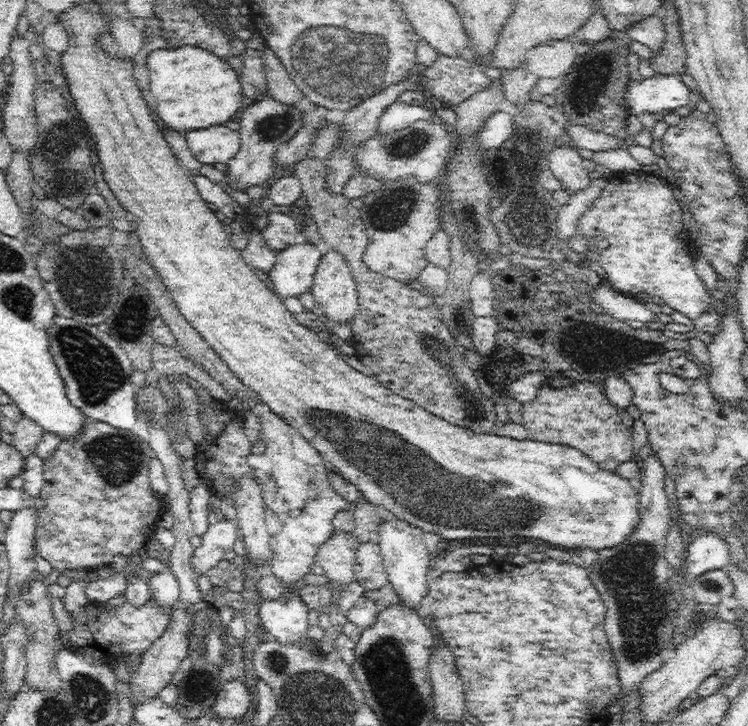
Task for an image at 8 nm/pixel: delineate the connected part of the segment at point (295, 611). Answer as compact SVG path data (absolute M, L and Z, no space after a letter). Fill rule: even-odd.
M292 597L289 601L284 599L265 600L259 604L259 619L262 630L270 632L275 640L286 646L298 642L306 637L309 609L299 597Z

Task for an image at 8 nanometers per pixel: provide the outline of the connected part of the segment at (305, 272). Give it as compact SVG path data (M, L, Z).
M299 240L286 250L278 251L273 269L268 272L274 292L288 298L309 291L322 256L316 245L306 240Z

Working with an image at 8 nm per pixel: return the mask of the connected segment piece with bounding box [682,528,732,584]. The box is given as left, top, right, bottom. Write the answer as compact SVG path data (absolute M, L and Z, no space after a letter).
M706 528L700 530L687 548L687 561L682 572L686 572L685 579L689 584L708 570L725 570L731 561L728 543Z

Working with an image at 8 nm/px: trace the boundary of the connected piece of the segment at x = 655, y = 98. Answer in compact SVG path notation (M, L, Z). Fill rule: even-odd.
M659 74L653 78L636 82L630 80L624 94L624 108L628 114L672 111L686 106L690 100L690 89L676 74Z

